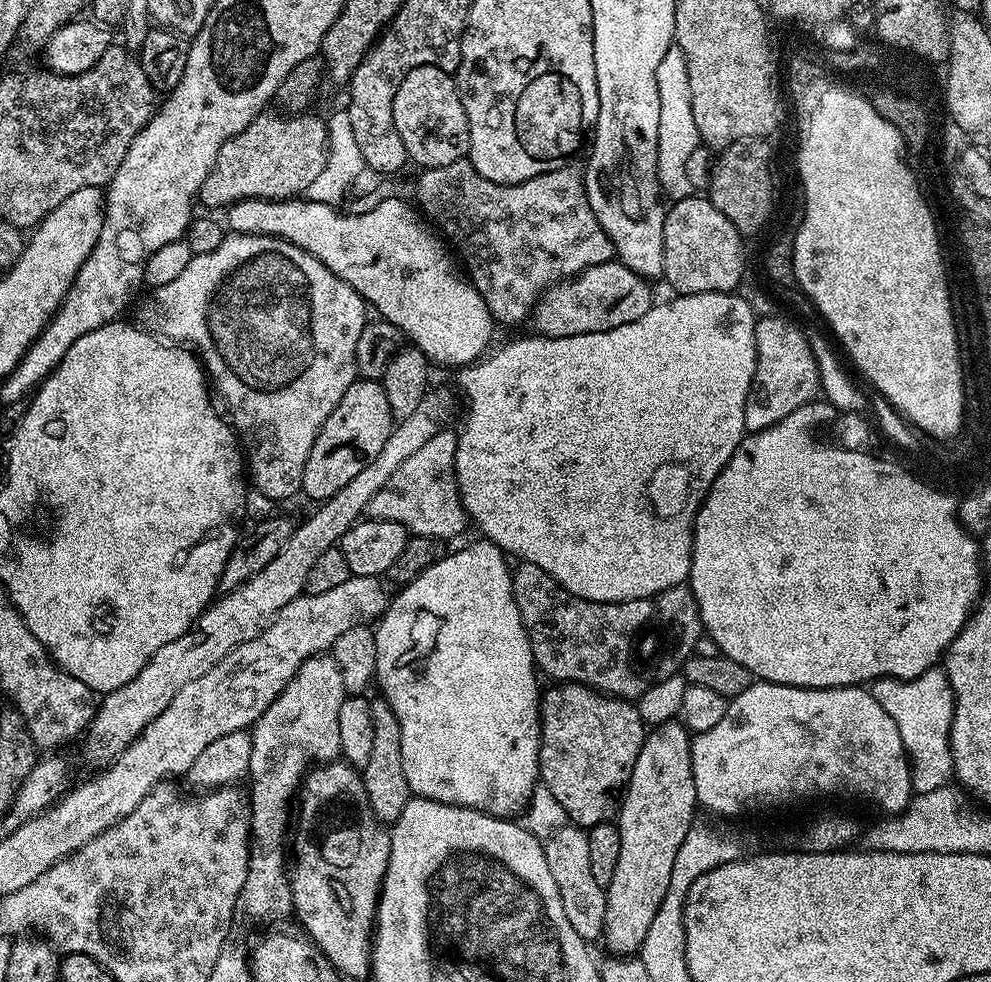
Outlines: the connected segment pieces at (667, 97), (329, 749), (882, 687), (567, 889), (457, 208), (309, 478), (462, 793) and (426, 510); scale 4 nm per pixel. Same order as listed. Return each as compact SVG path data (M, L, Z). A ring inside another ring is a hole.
M673 47L666 50L666 58L658 66L658 98L660 99L660 125L658 126L658 170L660 171L660 187L665 197L669 196L669 201L675 202L693 195L694 189L690 186L686 178L686 158L690 158L690 153L701 147L700 131L694 122L694 110L692 109L692 95L690 94L690 78L688 77L688 63L682 54L682 50Z
M332 654L311 656L298 669L297 674L286 687L280 691L279 696L252 725L252 753L247 779L252 780L250 787L250 803L252 806L252 839L254 843L250 848L248 859L248 877L244 883L242 893L243 903L248 903L248 912L252 916L265 916L268 920L276 920L287 912L293 911L292 886L290 883L290 860L284 857L286 840L284 835L290 832L290 816L288 820L288 807L293 807L302 781L306 773L313 766L321 762L337 759L340 756L340 743L338 742L338 710L345 698L342 682L342 670Z
M937 666L927 668L913 680L881 678L871 681L870 691L878 706L894 718L898 734L902 734L902 746L907 750L908 763L912 766L913 793L945 787L954 776L950 730L952 715L956 713L956 698L952 694L948 673Z
M569 822L550 839L543 841L546 862L550 865L550 874L562 896L562 910L566 910L566 919L574 926L574 934L585 942L599 941L604 935L606 920L606 890L598 886L594 873L590 871L590 842L588 833Z
M467 158L450 162L450 166L425 168L419 173L421 176L416 188L414 184L415 203L419 211L439 229L443 239L454 249L466 269L468 279L478 294L482 294L482 302L486 302L497 325L518 323L523 316L525 319L529 315L532 305L545 288L561 280L575 278L590 266L613 259L614 249L610 238L606 230L598 226L594 210L590 210L584 173L574 165L566 162L560 168L517 184L499 184L490 182L490 178L482 178L482 174L474 170L471 160Z
M367 378L356 379L346 394L342 394L338 406L334 406L330 418L326 418L322 430L316 435L310 458L306 458L306 466L302 470L300 487L303 495L308 495L315 502L323 502L338 494L346 482L362 474L364 467L378 458L378 450L386 446L386 438L390 438L393 427L390 402L386 402L383 383Z
M476 538L469 548L441 555L425 572L415 576L411 582L391 597L388 607L380 616L374 631L377 642L377 666L375 683L380 683L379 695L388 701L402 726L402 770L406 770L408 791L413 797L421 796L434 802L473 808L491 816L515 817L528 807L528 799L536 789L540 775L540 698L542 684L536 681L538 669L532 656L530 638L522 626L518 606L512 593L512 574L505 553L496 544Z
M448 426L441 427L440 431L434 434L434 438L430 438L430 442L426 442L426 446L422 446L422 450L414 450L414 454L410 454L410 458L406 458L406 462L402 462L402 466L398 466L398 470L394 470L394 474L388 479L386 486L382 486L382 490L378 490L378 494L374 494L374 498L370 498L366 509L367 519L398 522L403 528L408 529L411 535L428 536L437 542L445 542L444 540L452 540L455 536L462 535L464 527L469 527L470 521L468 511L460 501L460 491L456 485L457 450L457 433L451 432Z

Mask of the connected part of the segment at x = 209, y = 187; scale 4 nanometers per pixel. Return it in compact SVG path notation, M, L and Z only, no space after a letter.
M261 114L218 150L218 158L200 187L199 203L227 209L240 200L291 200L307 193L328 157L328 126L311 114Z

